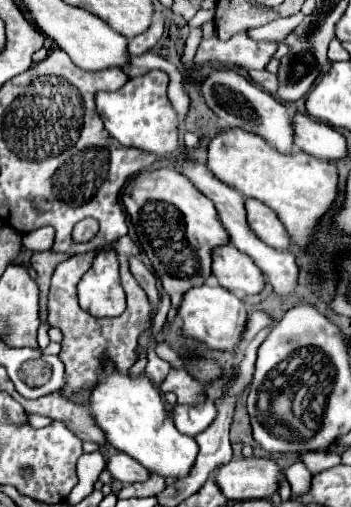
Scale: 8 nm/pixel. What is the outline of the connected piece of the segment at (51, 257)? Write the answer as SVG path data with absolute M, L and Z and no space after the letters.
M34 252L30 266L36 270L36 284L40 288L40 322L46 322L46 294L48 294L48 286L50 286L50 276L54 272L54 268L64 262L68 256L58 254L58 252Z

